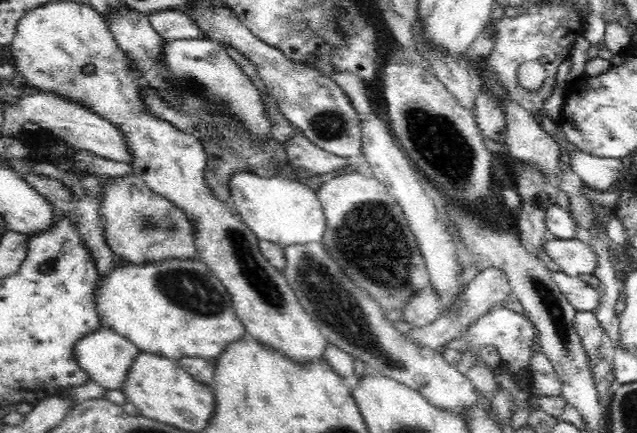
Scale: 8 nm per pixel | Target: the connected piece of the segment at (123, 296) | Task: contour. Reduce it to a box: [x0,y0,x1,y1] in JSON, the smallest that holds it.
[94,259,248,362]

